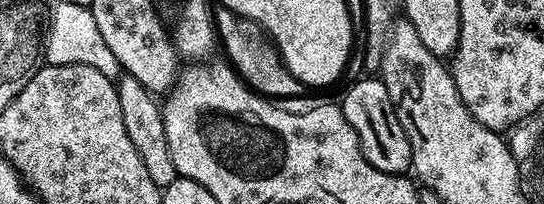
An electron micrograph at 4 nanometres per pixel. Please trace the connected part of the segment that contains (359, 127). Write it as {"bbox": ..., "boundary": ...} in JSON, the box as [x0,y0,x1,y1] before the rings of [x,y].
{"bbox":[340,76,411,174],"boundary":[[[377,76],[368,77],[355,80],[351,84],[354,86],[340,98],[342,114],[352,127],[352,131],[356,131],[360,147],[368,163],[372,163],[372,167],[385,173],[405,174],[411,168],[408,135],[404,135],[404,127],[400,127],[400,119],[396,115],[386,84]]]}

